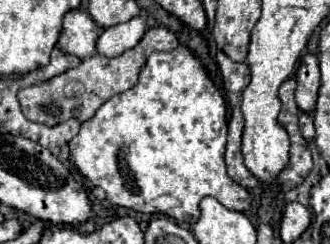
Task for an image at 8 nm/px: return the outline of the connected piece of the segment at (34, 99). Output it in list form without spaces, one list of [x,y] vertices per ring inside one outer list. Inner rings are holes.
[[[155,27],[149,29],[145,33],[145,37],[141,39],[141,43],[137,43],[137,47],[125,51],[119,57],[105,57],[105,55],[93,55],[89,59],[83,59],[79,67],[69,69],[45,83],[39,85],[31,85],[25,87],[17,93],[17,99],[21,103],[23,115],[29,121],[47,125],[47,127],[55,127],[59,123],[65,123],[69,119],[79,119],[81,123],[89,121],[95,111],[109,101],[113,95],[123,93],[127,89],[131,89],[137,83],[137,75],[141,71],[141,67],[145,65],[147,55],[151,55],[153,51],[173,51],[177,47],[177,37],[167,29],[167,27]]]

